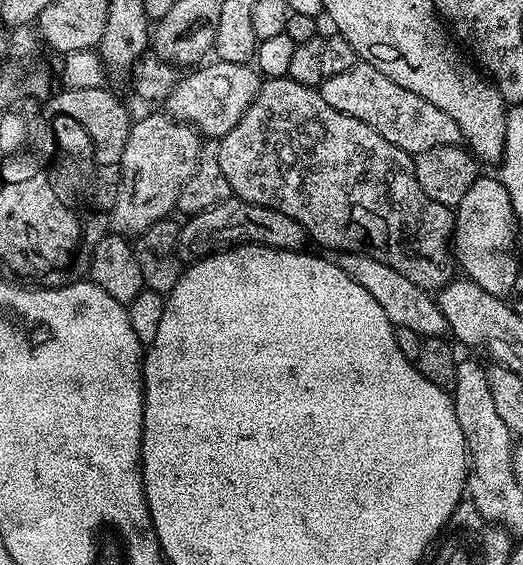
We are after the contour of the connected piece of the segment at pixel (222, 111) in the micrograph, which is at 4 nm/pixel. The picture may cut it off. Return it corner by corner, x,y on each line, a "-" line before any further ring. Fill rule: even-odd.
223,60
213,63
208,65
207,68
198,66
187,71
190,73
179,79
169,96
166,97
164,104
169,115
189,122
203,137
221,138
228,134
228,130
232,130
232,126
236,126
236,122
240,122
240,118
244,118
244,114
252,106
260,87
260,76
250,64
237,64
236,62
224,62

